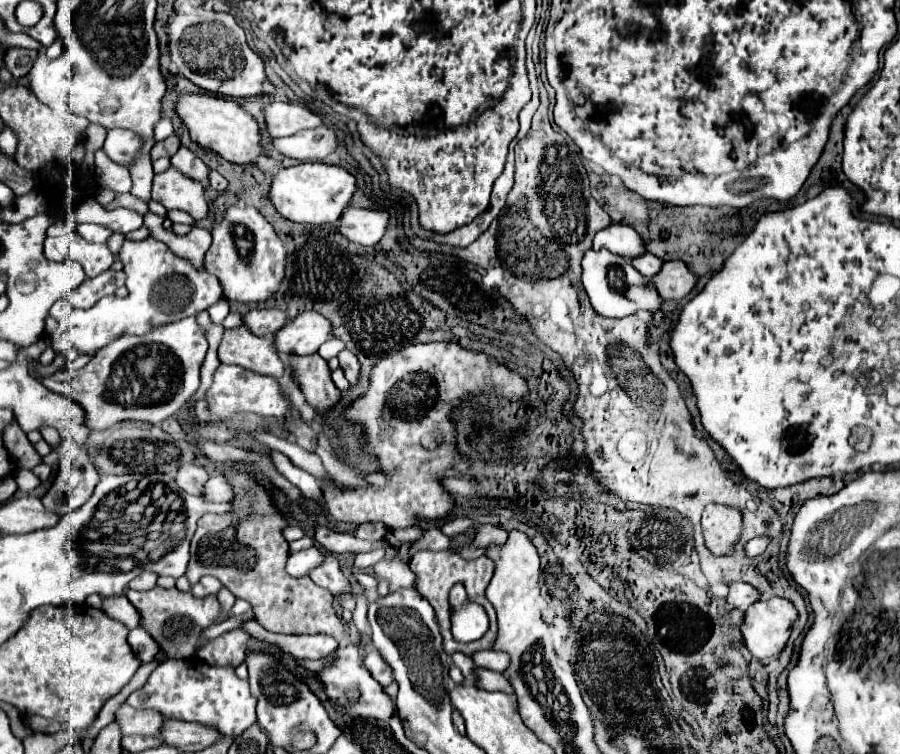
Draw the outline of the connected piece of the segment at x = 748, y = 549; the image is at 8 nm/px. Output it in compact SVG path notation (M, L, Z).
M754 537L744 545L744 555L746 557L756 557L764 551L766 545L768 545L768 537Z

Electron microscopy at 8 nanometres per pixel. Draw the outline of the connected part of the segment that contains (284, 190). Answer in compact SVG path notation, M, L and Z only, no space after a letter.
M300 163L294 167L278 169L270 185L270 201L276 211L292 223L324 225L340 219L342 211L348 207L356 189L356 179L342 167L332 167L326 163Z

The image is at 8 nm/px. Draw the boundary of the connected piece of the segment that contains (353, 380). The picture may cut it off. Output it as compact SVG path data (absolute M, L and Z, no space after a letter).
M344 349L344 351L338 355L338 359L340 359L340 367L344 369L346 379L350 381L352 387L356 387L356 385L358 385L358 377L360 377L360 363L358 363L356 355L352 355L348 349Z

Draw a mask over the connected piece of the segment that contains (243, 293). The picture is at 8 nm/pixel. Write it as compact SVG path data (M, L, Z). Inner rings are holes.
M230 207L224 221L212 229L212 245L206 253L204 265L206 271L222 283L224 297L228 301L260 303L270 299L282 283L286 249L274 227L260 215L258 209Z

